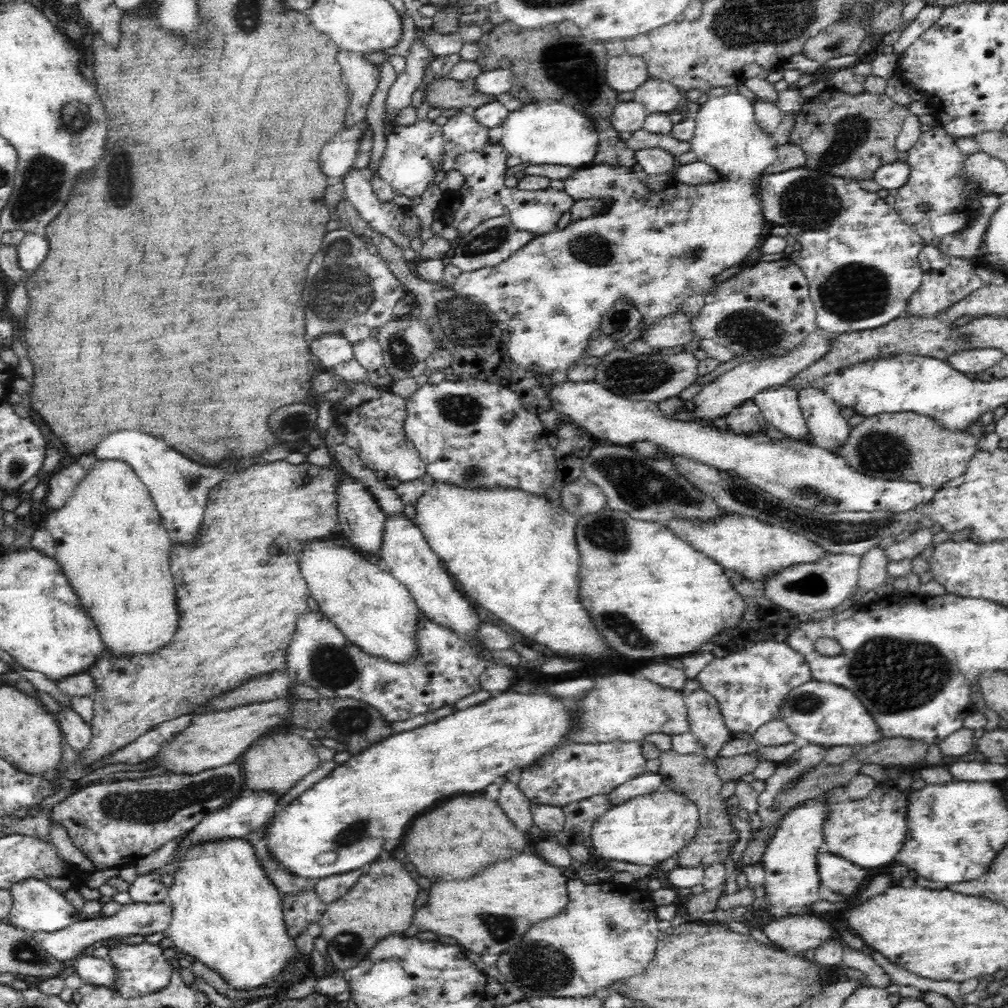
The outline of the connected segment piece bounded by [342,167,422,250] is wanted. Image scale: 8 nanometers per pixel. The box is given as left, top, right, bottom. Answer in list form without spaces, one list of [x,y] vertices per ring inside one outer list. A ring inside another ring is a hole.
[[[352,167],[346,174],[342,175],[342,181],[345,198],[354,205],[358,214],[362,215],[362,219],[370,223],[376,231],[390,237],[397,246],[405,250],[410,247],[411,240],[420,235],[422,227],[416,213],[411,208],[399,207],[393,202],[382,202],[374,192],[372,174],[368,169],[360,170]]]

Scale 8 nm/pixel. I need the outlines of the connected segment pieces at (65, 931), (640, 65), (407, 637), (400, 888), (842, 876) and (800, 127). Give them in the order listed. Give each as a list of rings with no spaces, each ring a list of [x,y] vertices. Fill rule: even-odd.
[[[160,902],[156,904],[132,903],[122,906],[120,912],[114,916],[101,916],[94,919],[80,918],[75,924],[66,928],[58,929],[56,932],[38,932],[34,934],[36,941],[42,947],[42,951],[60,963],[76,959],[78,954],[84,952],[88,947],[100,943],[102,940],[112,939],[114,937],[124,937],[131,935],[152,935],[155,933],[166,933],[171,921],[170,902]]]
[[[622,53],[608,58],[606,81],[617,93],[633,91],[649,78],[646,59],[636,53]]]
[[[312,537],[302,544],[302,552],[298,558],[300,574],[308,584],[307,588],[314,598],[312,604],[316,604],[337,627],[358,647],[372,655],[386,657],[392,661],[405,661],[411,659],[415,649],[413,644],[415,622],[418,620],[420,611],[410,591],[399,584],[394,576],[379,570],[376,565],[364,560],[359,554],[334,541]]]
[[[391,856],[378,858],[370,863],[370,869],[358,877],[354,886],[338,897],[338,900],[327,903],[324,916],[319,920],[321,936],[327,943],[328,956],[337,971],[354,968],[360,960],[366,958],[370,947],[388,934],[402,934],[410,926],[414,904],[420,892],[420,882],[410,875],[407,863],[402,863]]]
[[[822,848],[815,854],[821,886],[842,893],[844,899],[857,893],[866,880],[866,869]]]
[[[829,87],[810,99],[796,112],[796,120],[790,130],[789,143],[798,145],[805,152],[804,168],[810,168],[830,176],[872,180],[878,168],[898,160],[895,140],[900,134],[904,118],[908,114],[909,106],[900,106],[900,104],[894,103],[885,92],[877,95],[866,92],[852,95]]]

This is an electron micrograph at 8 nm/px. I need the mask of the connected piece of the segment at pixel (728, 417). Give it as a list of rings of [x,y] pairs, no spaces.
[[[754,399],[745,400],[725,414],[724,420],[726,420],[728,430],[734,433],[764,433],[772,440],[787,438],[788,435],[764,420],[760,407],[756,404]]]

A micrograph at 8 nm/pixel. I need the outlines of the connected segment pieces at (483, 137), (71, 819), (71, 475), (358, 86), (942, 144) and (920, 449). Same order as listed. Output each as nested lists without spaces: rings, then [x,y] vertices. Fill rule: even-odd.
[[[461,110],[456,116],[448,117],[448,121],[441,126],[441,130],[443,131],[445,154],[454,158],[465,152],[474,152],[488,141],[488,129],[476,120],[473,111]]]
[[[238,760],[194,776],[164,774],[92,782],[56,804],[50,822],[64,826],[74,846],[89,858],[95,870],[122,868],[192,830],[206,812],[231,801],[244,786]]]
[[[92,454],[78,456],[72,464],[68,464],[62,470],[49,475],[46,507],[50,511],[56,511],[66,504],[66,500],[72,494],[76,484],[88,474],[86,470],[96,462]]]
[[[338,49],[338,62],[349,86],[346,127],[366,119],[368,104],[380,84],[380,64],[368,62],[361,54]]]
[[[942,126],[932,127],[923,132],[920,138],[908,150],[908,165],[910,165],[910,178],[902,188],[896,189],[894,208],[898,216],[902,217],[922,238],[923,244],[941,250],[943,254],[950,254],[975,262],[980,257],[983,232],[994,211],[1000,206],[997,196],[981,196],[975,192],[973,184],[963,180],[961,170],[962,161],[967,154],[958,149],[953,137],[948,135]]]
[[[897,412],[892,414],[878,414],[866,417],[863,422],[851,427],[844,444],[836,448],[835,454],[854,470],[868,476],[870,479],[906,480],[920,484],[928,493],[940,491],[944,484],[959,478],[968,468],[968,462],[978,451],[978,442],[982,437],[982,424],[980,420],[972,424],[966,432],[950,432],[942,430],[933,423],[931,418],[916,414],[915,412]]]

